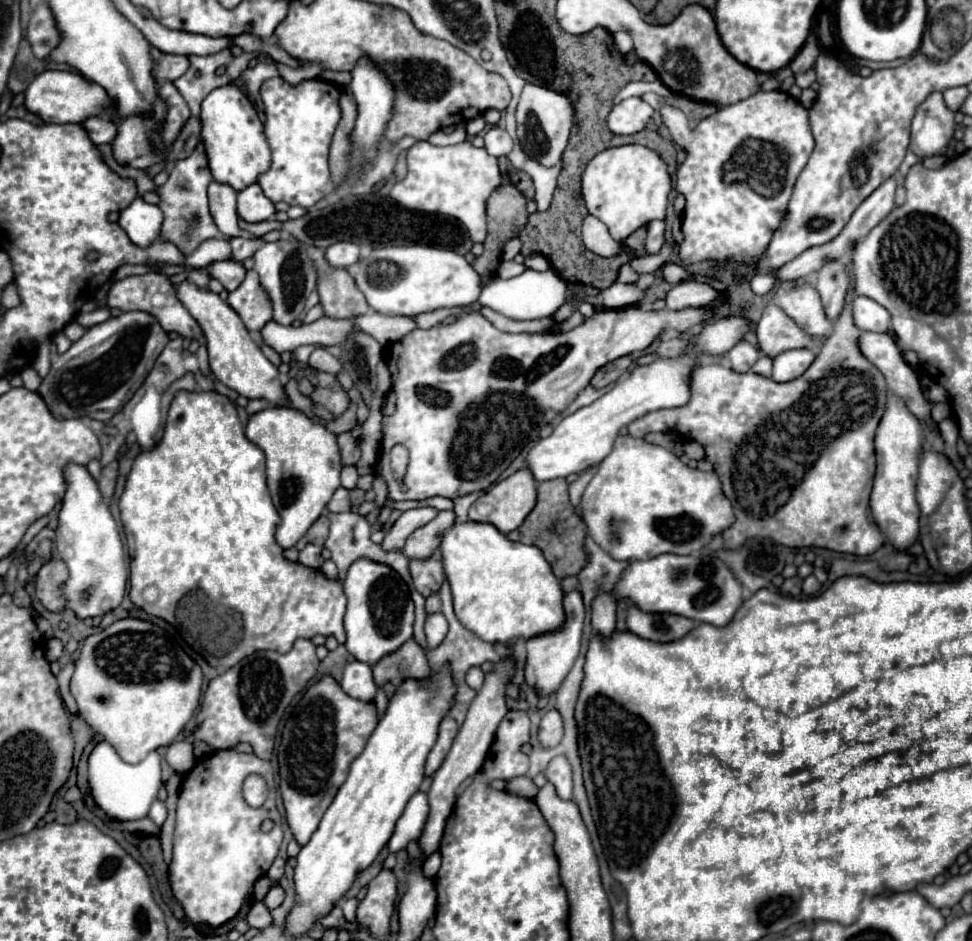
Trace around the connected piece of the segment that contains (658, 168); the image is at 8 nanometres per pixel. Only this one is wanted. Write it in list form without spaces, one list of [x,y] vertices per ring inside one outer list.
[[[638,144],[610,148],[594,156],[582,174],[582,196],[592,216],[600,218],[614,240],[626,240],[634,230],[652,220],[664,220],[672,180],[662,158]]]

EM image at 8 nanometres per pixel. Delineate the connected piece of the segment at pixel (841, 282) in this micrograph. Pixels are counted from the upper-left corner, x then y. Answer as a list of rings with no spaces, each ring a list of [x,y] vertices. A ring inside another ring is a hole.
[[[842,260],[826,262],[818,272],[814,272],[812,280],[816,280],[814,288],[820,292],[826,316],[830,320],[836,320],[844,308],[846,294],[850,288],[850,276],[846,274],[846,264]]]

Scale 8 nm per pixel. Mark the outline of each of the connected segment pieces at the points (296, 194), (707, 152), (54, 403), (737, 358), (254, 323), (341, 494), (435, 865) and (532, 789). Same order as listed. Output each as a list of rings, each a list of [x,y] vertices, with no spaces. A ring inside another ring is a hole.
[[[282,76],[270,78],[260,86],[260,96],[262,96],[262,110],[264,110],[264,136],[270,144],[272,150],[272,166],[264,174],[258,176],[258,184],[262,186],[264,194],[272,202],[286,202],[290,206],[302,206],[302,208],[312,208],[316,202],[326,198],[336,190],[336,186],[330,180],[330,170],[328,170],[328,148],[334,136],[334,130],[340,122],[340,100],[342,86],[336,82],[326,82],[326,80],[302,80],[300,84],[292,86],[288,84]]]
[[[760,90],[746,100],[720,108],[716,114],[704,118],[694,130],[688,128],[684,112],[674,106],[662,104],[660,114],[662,122],[670,130],[672,140],[688,154],[688,158],[678,166],[676,172],[676,190],[686,198],[686,208],[682,214],[684,242],[680,244],[682,264],[692,264],[700,260],[730,260],[740,264],[756,264],[766,252],[774,230],[786,214],[792,186],[814,150],[808,110],[786,92]]]
[[[134,310],[111,317],[87,329],[66,354],[52,360],[52,368],[42,380],[40,396],[56,418],[80,418],[98,410],[116,412],[142,386],[168,340],[168,332],[162,330],[152,314]]]
[[[746,340],[738,342],[738,344],[726,354],[726,360],[728,360],[730,368],[732,368],[734,372],[740,372],[740,374],[748,372],[758,358],[760,358],[758,348],[752,346],[752,344],[748,344]]]
[[[248,270],[246,280],[234,292],[230,292],[228,304],[236,310],[250,332],[260,332],[260,328],[272,318],[270,300],[262,290],[254,270]]]
[[[338,488],[334,492],[334,496],[330,498],[328,506],[330,512],[348,512],[350,510],[350,500],[348,500],[348,490],[346,488]]]
[[[434,852],[434,854],[424,862],[422,870],[424,870],[424,874],[426,874],[428,878],[434,878],[434,876],[436,876],[436,872],[438,872],[438,868],[440,868],[440,854],[438,854],[438,852]]]
[[[516,776],[512,780],[508,780],[508,786],[506,786],[508,792],[514,792],[514,794],[522,794],[522,796],[528,796],[528,798],[534,798],[538,794],[538,786],[532,782],[532,778],[528,776]]]

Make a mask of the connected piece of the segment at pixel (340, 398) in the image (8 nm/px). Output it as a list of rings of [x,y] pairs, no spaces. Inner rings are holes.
[[[336,380],[336,384],[332,388],[316,388],[310,396],[312,404],[318,404],[322,408],[326,408],[328,412],[332,412],[334,416],[340,416],[348,410],[350,406],[350,398],[348,392],[340,386],[340,382]]]

